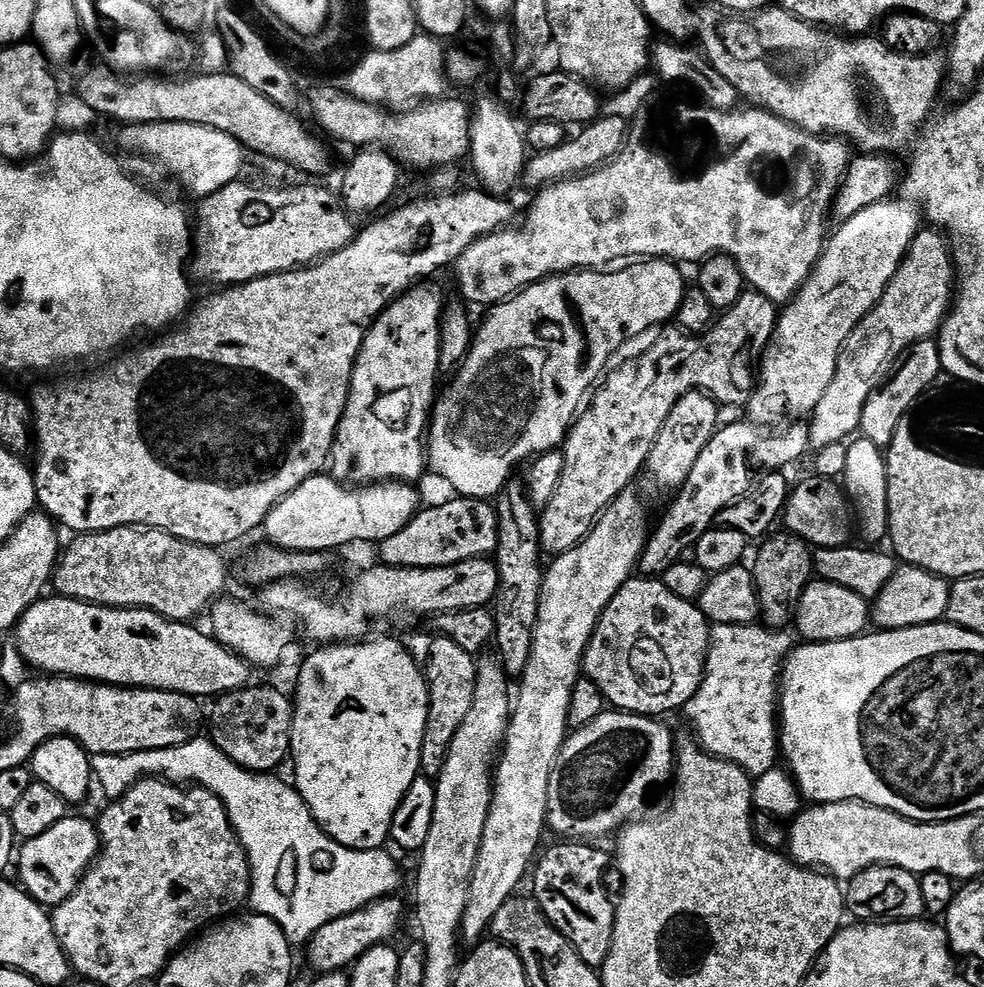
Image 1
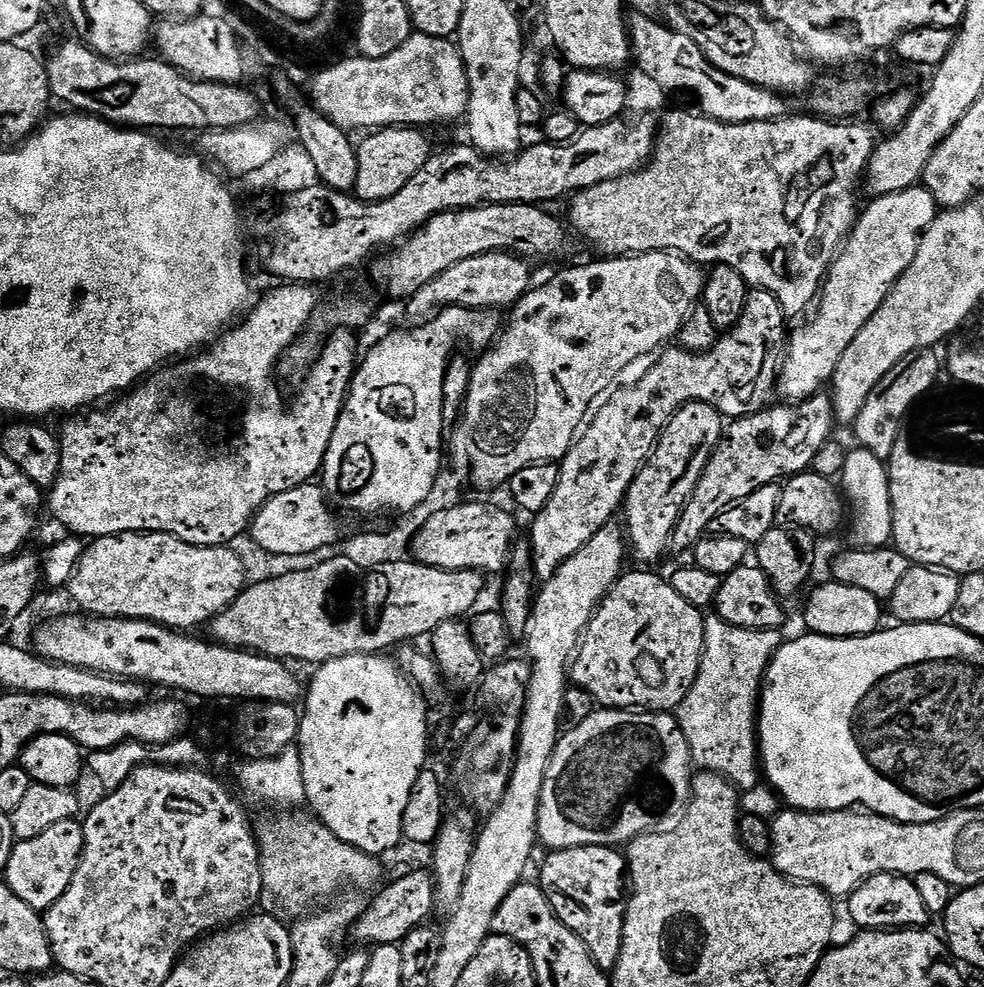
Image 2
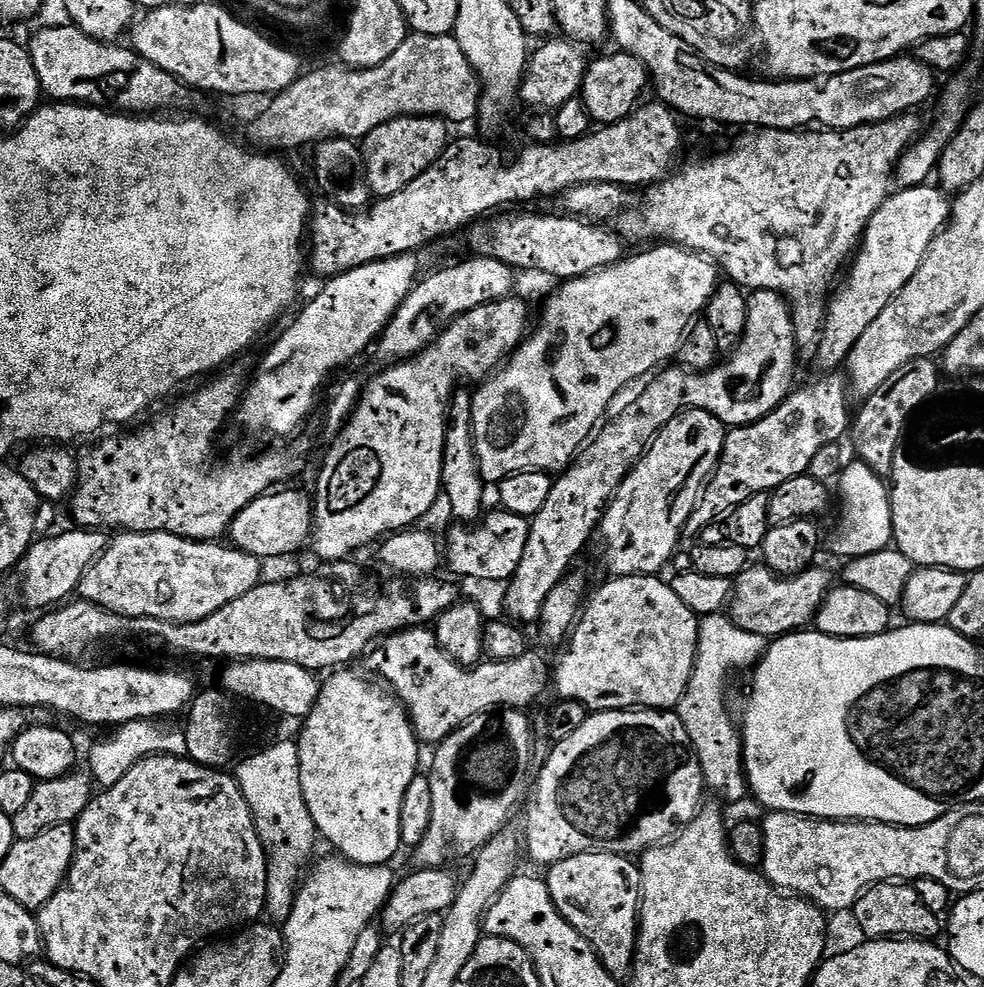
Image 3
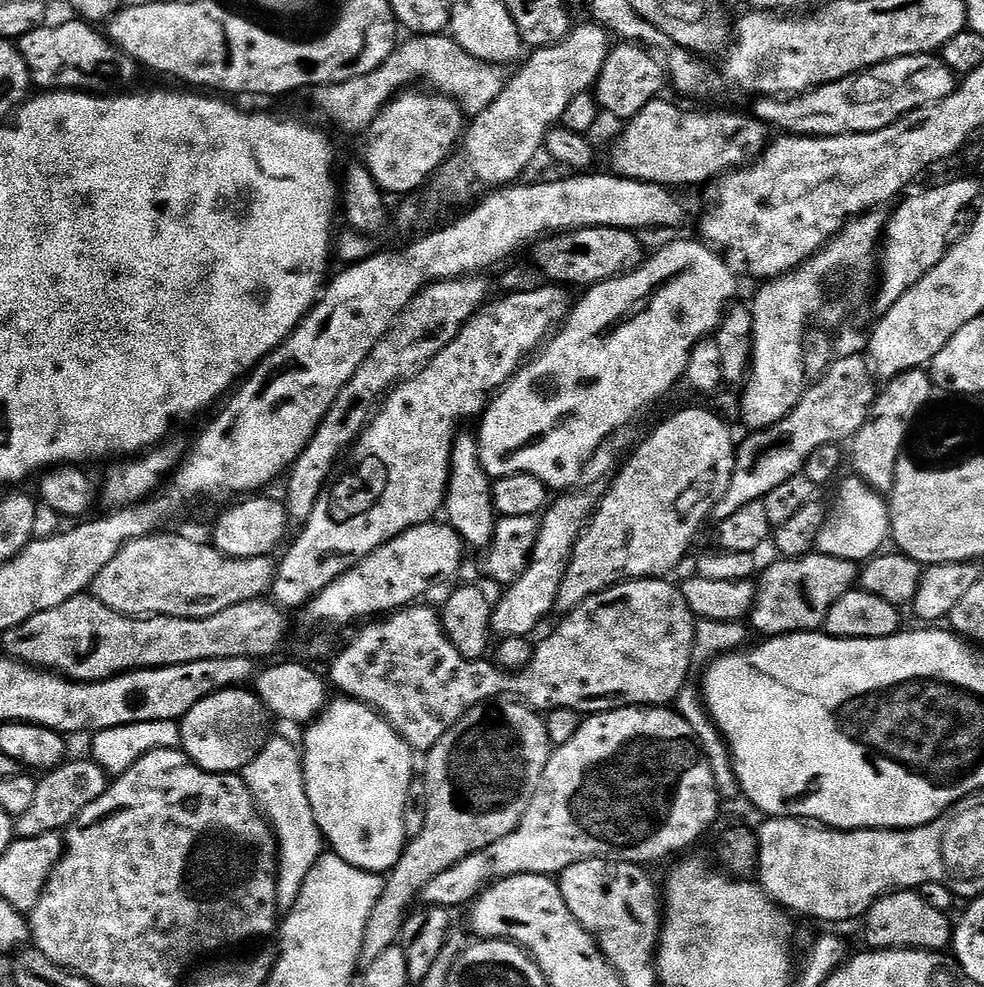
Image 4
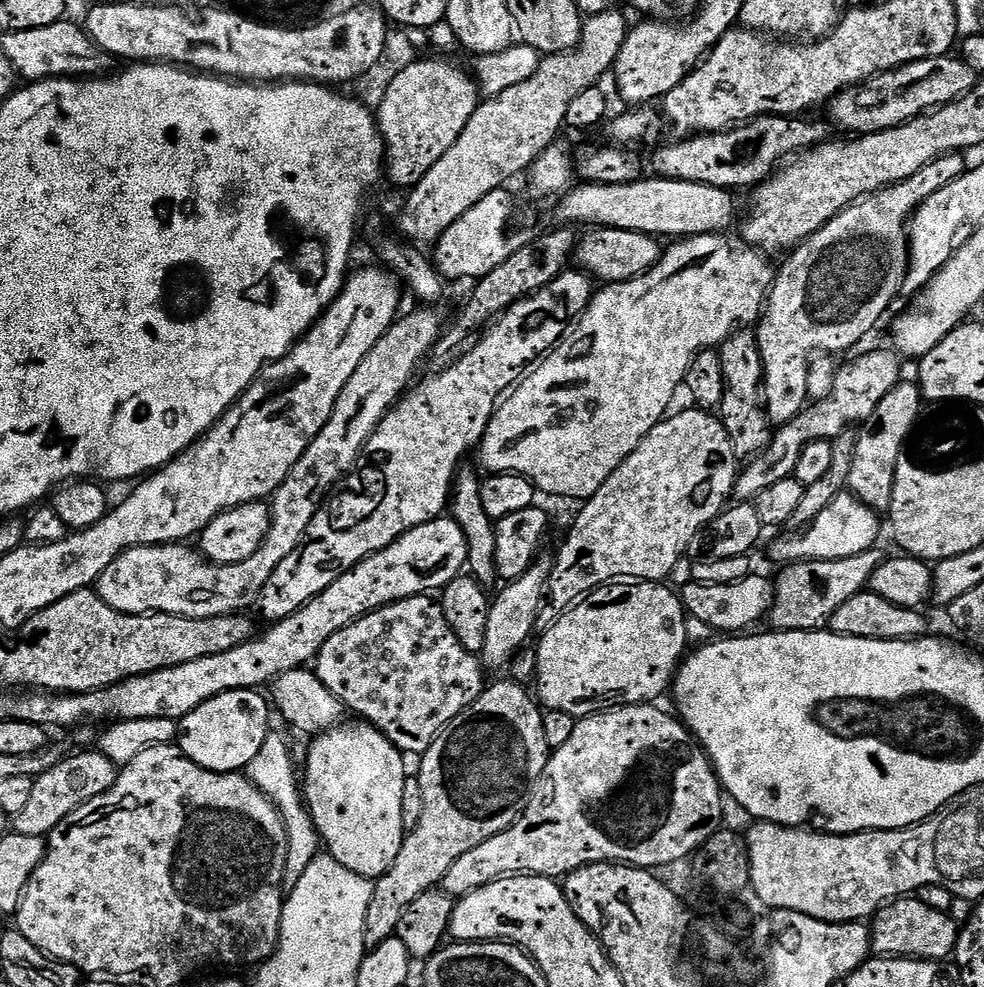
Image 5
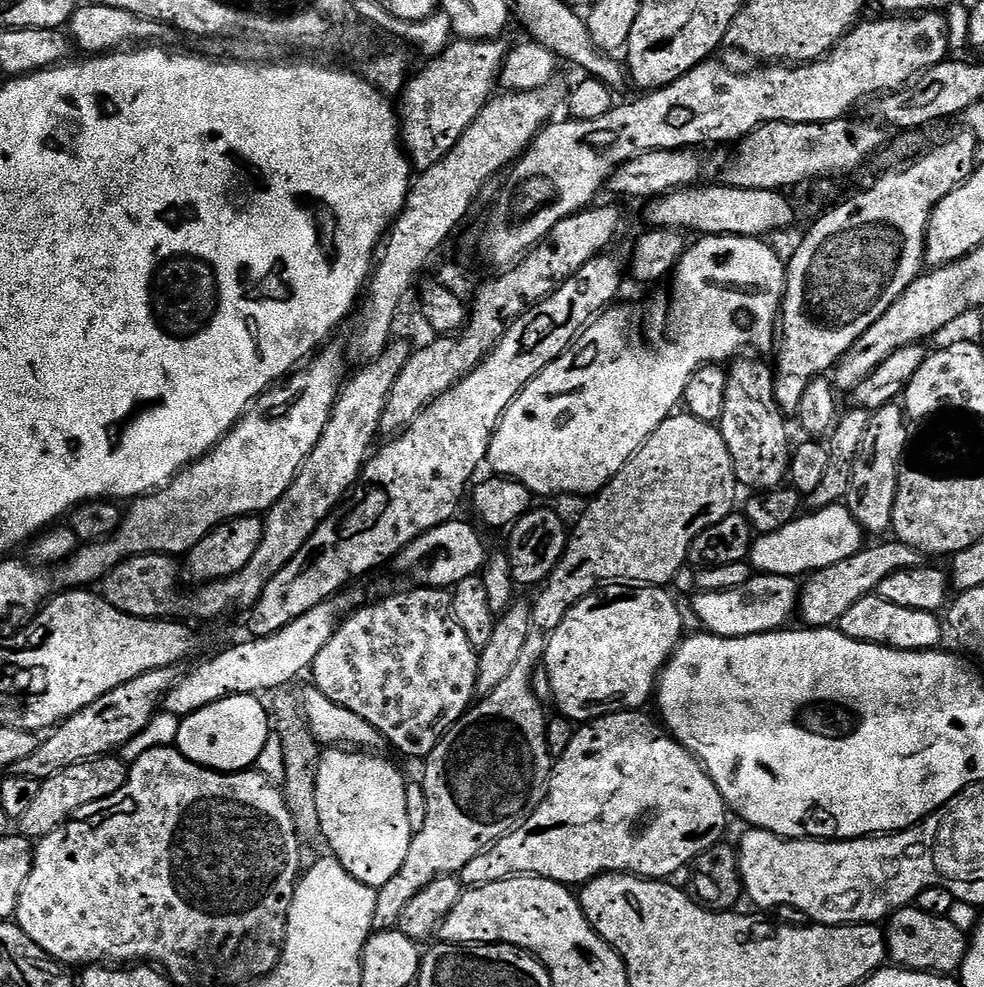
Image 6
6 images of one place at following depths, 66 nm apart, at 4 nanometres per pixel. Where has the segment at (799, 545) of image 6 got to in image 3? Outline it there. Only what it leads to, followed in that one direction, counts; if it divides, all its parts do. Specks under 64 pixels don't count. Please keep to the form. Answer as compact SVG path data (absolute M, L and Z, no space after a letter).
M859 462L843 465L838 476L840 482L840 525L832 536L832 552L836 556L851 558L881 552L893 543L892 497L887 483L870 466Z

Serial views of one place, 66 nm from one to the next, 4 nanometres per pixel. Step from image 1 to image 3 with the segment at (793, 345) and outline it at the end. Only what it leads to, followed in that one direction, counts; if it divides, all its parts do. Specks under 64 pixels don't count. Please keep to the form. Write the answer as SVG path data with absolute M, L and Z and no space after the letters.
M921 186L893 191L870 219L855 249L852 269L840 289L831 293L826 305L824 333L816 347L814 360L824 370L836 370L847 361L850 350L866 334L870 322L886 310L895 296L918 274L934 238L948 223L950 200L939 187Z

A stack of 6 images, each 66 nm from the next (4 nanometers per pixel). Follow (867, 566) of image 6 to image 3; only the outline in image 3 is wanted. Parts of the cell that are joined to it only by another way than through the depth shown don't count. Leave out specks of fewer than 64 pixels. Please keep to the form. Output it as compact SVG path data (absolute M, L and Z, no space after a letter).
M750 566L743 574L736 577L732 585L730 617L733 623L742 630L769 638L789 636L792 632L807 629L815 621L816 612L834 587L831 574L826 569L820 568L821 566L813 566L807 568L805 572L798 573L797 576L779 576L777 572L770 571L766 566L759 567Z

